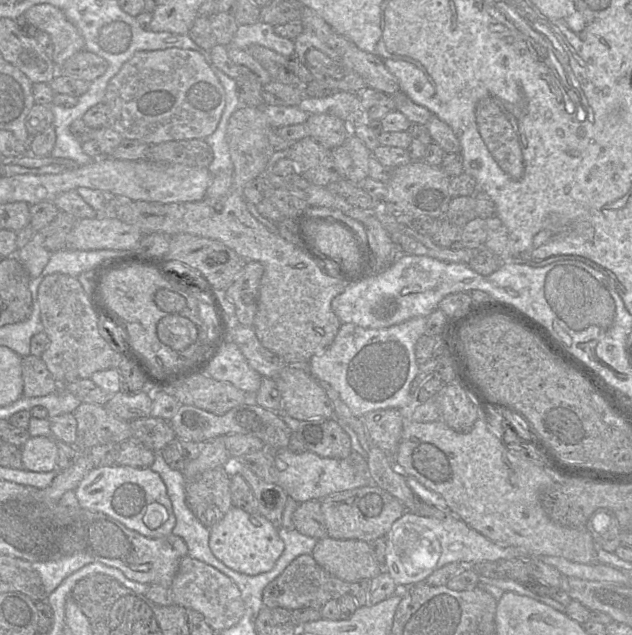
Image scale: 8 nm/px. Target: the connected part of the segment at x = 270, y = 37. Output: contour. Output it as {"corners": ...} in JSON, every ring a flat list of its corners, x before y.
{"corners":[[261,21,251,25,239,25,228,46,246,50,250,45,261,45,284,57,294,54,294,40,277,35,274,26]]}

